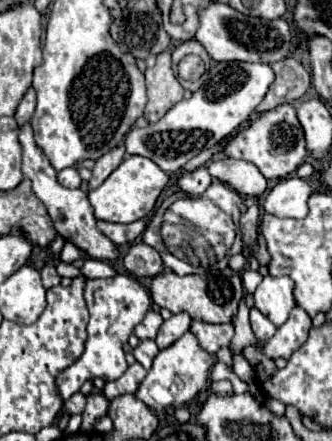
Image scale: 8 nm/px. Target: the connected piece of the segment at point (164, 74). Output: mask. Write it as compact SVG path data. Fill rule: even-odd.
M163 52L157 56L157 64L145 70L147 80L147 106L145 106L145 120L157 122L163 118L181 98L183 86L175 78L171 70L171 54Z

